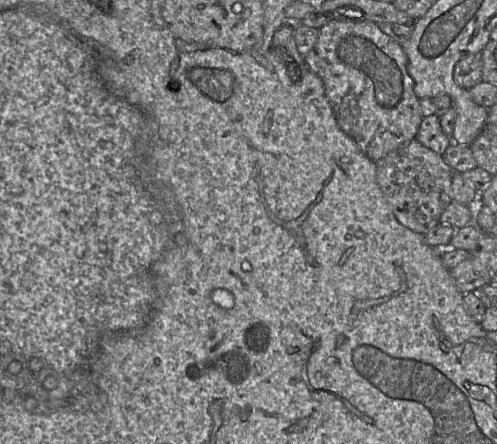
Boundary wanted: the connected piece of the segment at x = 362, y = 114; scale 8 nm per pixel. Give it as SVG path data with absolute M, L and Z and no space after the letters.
M332 21L319 29L319 37L313 48L304 56L305 66L318 75L324 84L327 98L333 108L336 121L340 129L350 136L360 148L360 150L373 162L385 157L387 154L406 146L416 138L421 126L423 116L420 107L420 99L414 92L414 80L407 71L408 59L402 48L391 37L383 33L377 24L371 21Z

